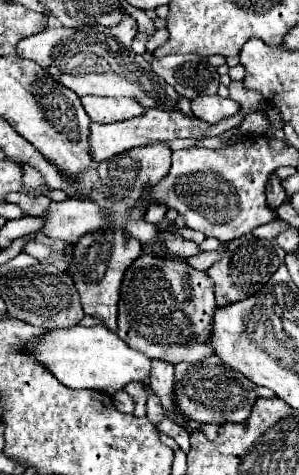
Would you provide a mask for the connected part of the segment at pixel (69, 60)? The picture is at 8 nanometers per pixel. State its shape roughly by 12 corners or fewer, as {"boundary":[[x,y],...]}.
{"boundary":[[135,19],[47,27],[17,45],[79,97],[177,111],[179,95],[131,51]]}

